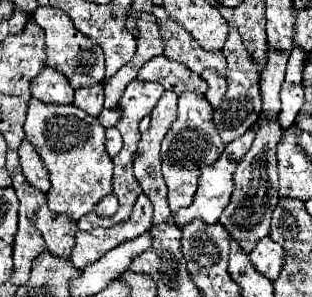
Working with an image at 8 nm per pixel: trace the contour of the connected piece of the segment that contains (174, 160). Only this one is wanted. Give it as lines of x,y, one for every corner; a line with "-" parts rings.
184,92
178,96
178,118
168,128
162,140
162,150
160,150
162,174
168,184
168,202
172,212
178,212
180,208
192,204
202,168
214,164
224,150
220,134
216,134
216,126
212,126
212,114
214,114
214,108
208,104
204,96
192,94
192,92

